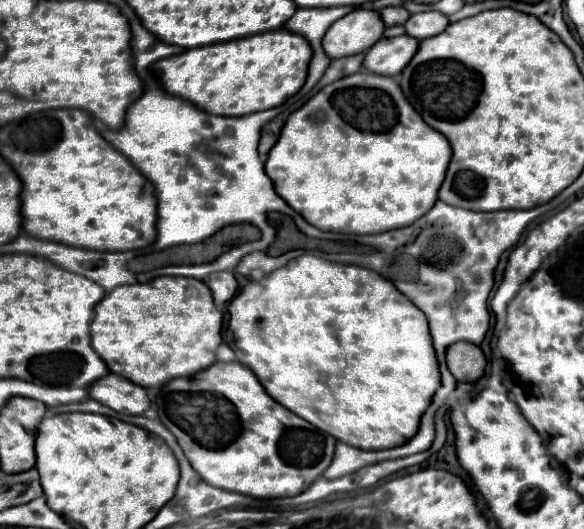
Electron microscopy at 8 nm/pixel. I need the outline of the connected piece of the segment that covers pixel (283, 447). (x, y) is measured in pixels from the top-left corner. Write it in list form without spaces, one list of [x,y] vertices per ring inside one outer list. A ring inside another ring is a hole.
[[[216,362],[190,380],[178,378],[168,382],[160,390],[156,406],[158,418],[176,436],[192,468],[196,468],[196,472],[200,472],[200,476],[204,476],[208,484],[224,488],[228,492],[244,492],[252,498],[284,498],[302,494],[318,476],[324,474],[336,450],[336,440],[330,434],[320,434],[310,422],[302,420],[272,398],[268,404],[268,394],[264,392],[252,370],[242,366],[240,362]],[[206,392],[216,394],[218,400],[204,400],[204,396],[188,398]]]

